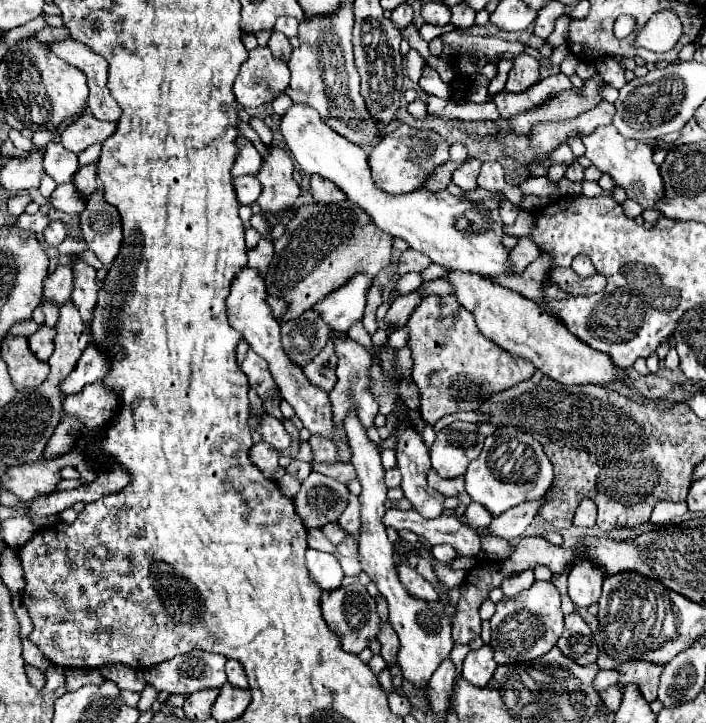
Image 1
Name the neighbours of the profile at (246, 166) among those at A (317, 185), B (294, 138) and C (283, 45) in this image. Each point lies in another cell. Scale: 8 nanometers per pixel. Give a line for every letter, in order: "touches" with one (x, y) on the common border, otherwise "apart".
A: apart
B: apart
C: apart

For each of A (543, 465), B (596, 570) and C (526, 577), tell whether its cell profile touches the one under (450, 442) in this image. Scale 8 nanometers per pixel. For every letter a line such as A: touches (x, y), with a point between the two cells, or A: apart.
A: touches (475, 458)
B: apart
C: apart

